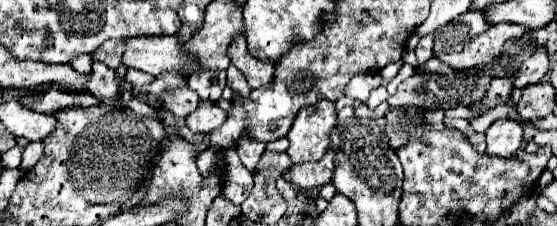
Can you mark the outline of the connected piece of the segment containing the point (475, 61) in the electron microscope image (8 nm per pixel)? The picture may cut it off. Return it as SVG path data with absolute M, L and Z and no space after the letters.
M497 23L491 25L485 33L475 35L461 53L435 53L440 61L455 67L455 69L469 69L469 67L477 67L483 63L493 61L493 57L497 57L497 53L501 53L501 45L509 39L509 37L519 37L521 33L525 33L525 27L521 25L513 25L513 23Z

